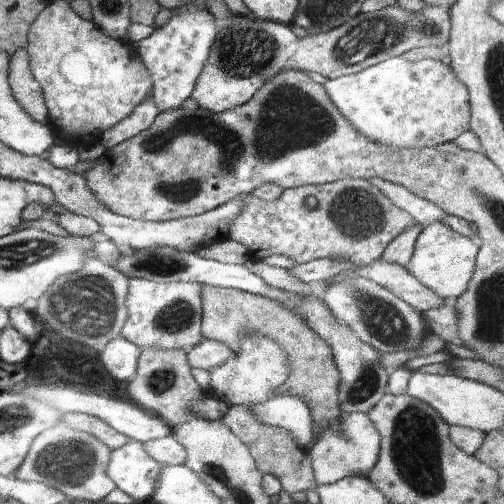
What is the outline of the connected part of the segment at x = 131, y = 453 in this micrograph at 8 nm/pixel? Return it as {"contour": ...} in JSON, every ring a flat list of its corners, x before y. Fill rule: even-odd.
{"contour":[[128,441,119,449,112,449,106,476,116,484,118,490,128,494,132,500,150,500,156,488,156,478,163,465,156,462,140,441]]}

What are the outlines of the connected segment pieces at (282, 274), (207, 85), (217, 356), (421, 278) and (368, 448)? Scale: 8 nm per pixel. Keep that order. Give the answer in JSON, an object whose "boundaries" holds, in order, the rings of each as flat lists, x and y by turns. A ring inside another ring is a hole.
{"boundaries":[[[246,260,244,266,255,274,260,276,268,286,274,286,274,288,280,288,284,292,290,292,290,294,298,294,298,296,311,296,312,288,310,284,302,282,298,276,294,276,289,269,283,267,271,266,264,262,264,260]],[[397,4,386,6,382,10,371,13,358,13,354,18,343,22,340,26,326,32,308,33,305,37,299,38,292,32,293,25,269,20,258,20,252,16,244,16,242,24,220,25,216,33,210,56,202,68,200,76,195,84,192,96,198,102,199,108,213,113,226,112,246,104,248,100,276,74,295,70,322,74,328,79,340,78,341,76,354,75,365,68,368,68,383,60,400,57,404,52,412,48,437,47,446,50,450,40,451,22,448,10,441,6,424,4,422,10,408,12]],[[203,339,187,352,188,364,192,369,204,369,209,373,234,356,234,352,224,342,210,339]],[[440,221,423,227,418,235,415,247,406,266,406,270,414,276,418,282,428,286,436,292,440,298,458,298,467,287,476,268,476,257,479,247,471,239,450,230]],[[346,413,340,420,340,430,334,432,330,428,322,431,308,452,317,486,332,484,346,477,366,477,378,460,380,435,374,422,368,418,368,413]]]}

